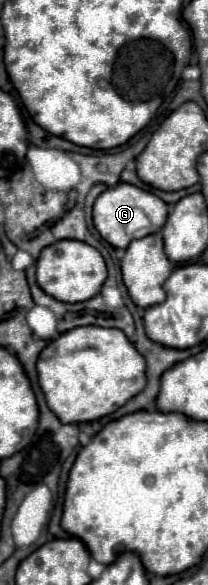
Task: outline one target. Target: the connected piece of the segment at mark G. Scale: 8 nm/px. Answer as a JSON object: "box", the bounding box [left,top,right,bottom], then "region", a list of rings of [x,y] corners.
{"box":[94,182,168,248],"region":[[[120,182],[114,188],[102,192],[94,202],[94,228],[114,248],[126,248],[134,239],[158,232],[166,224],[168,206],[152,192]]]}

